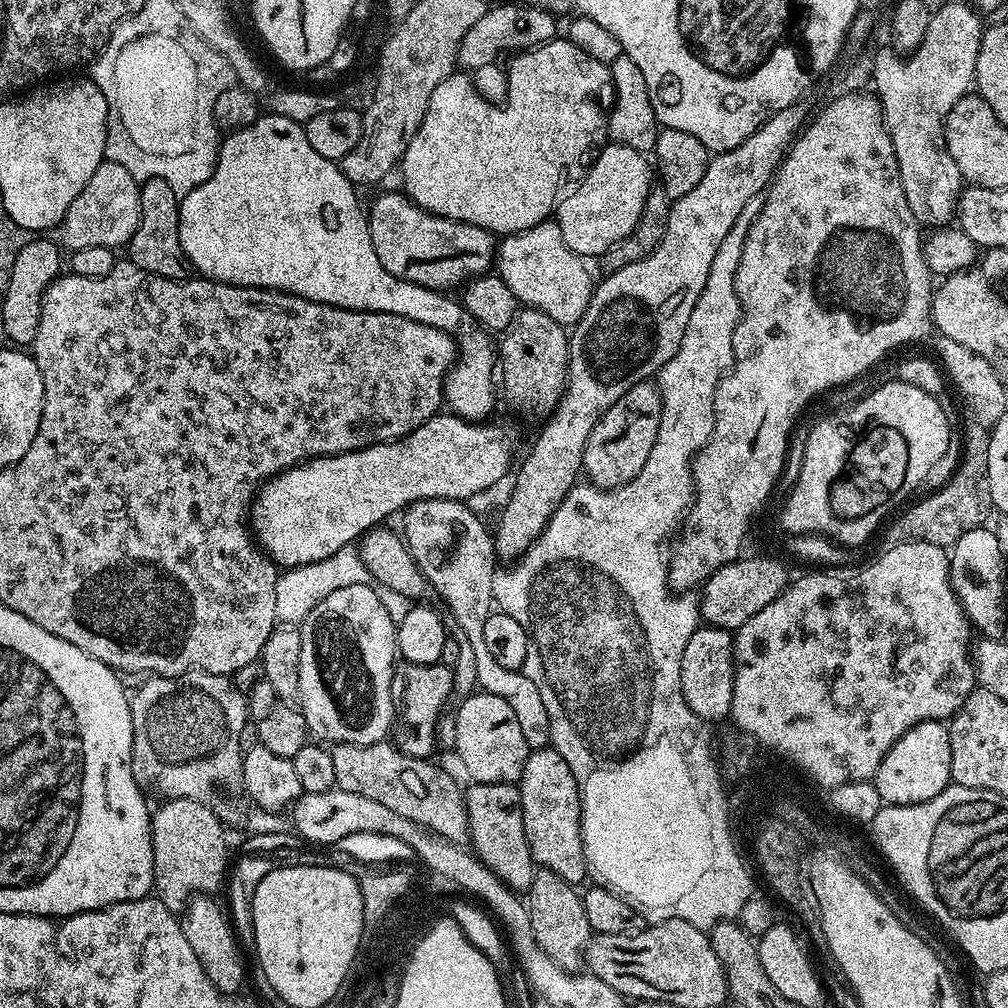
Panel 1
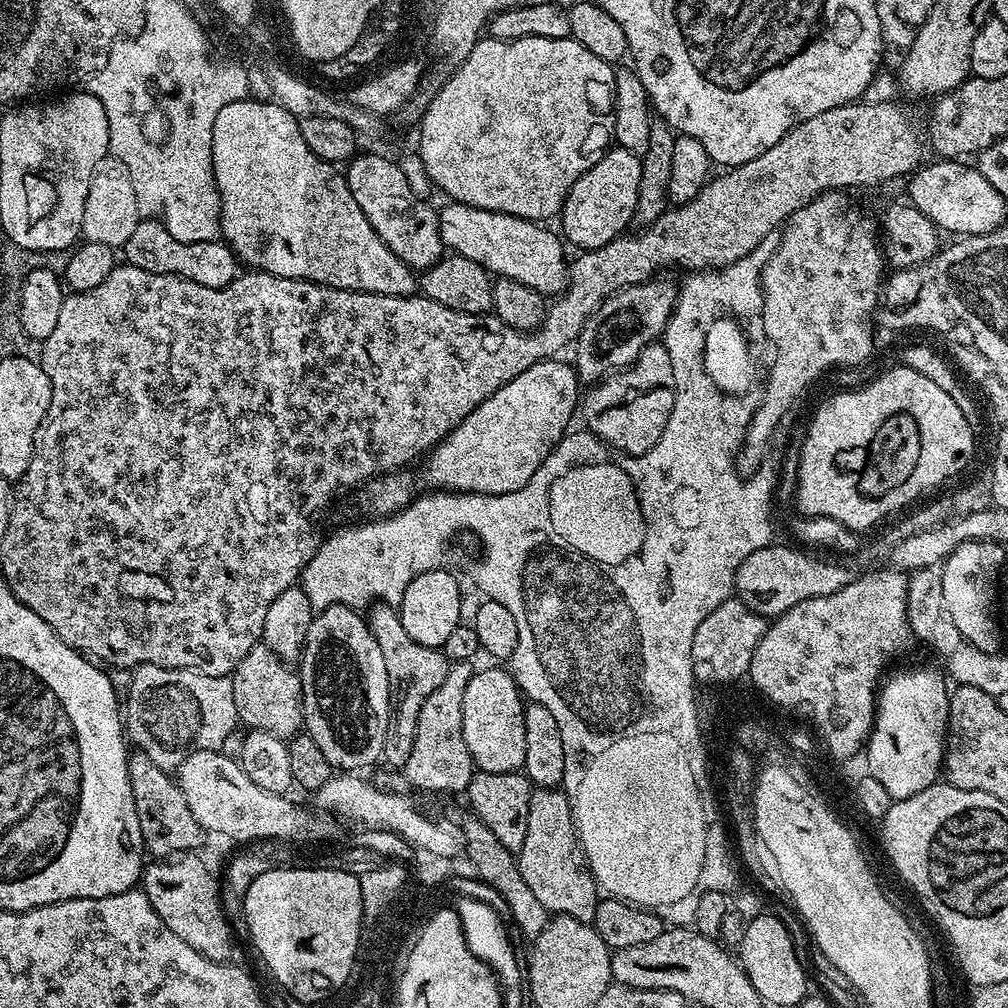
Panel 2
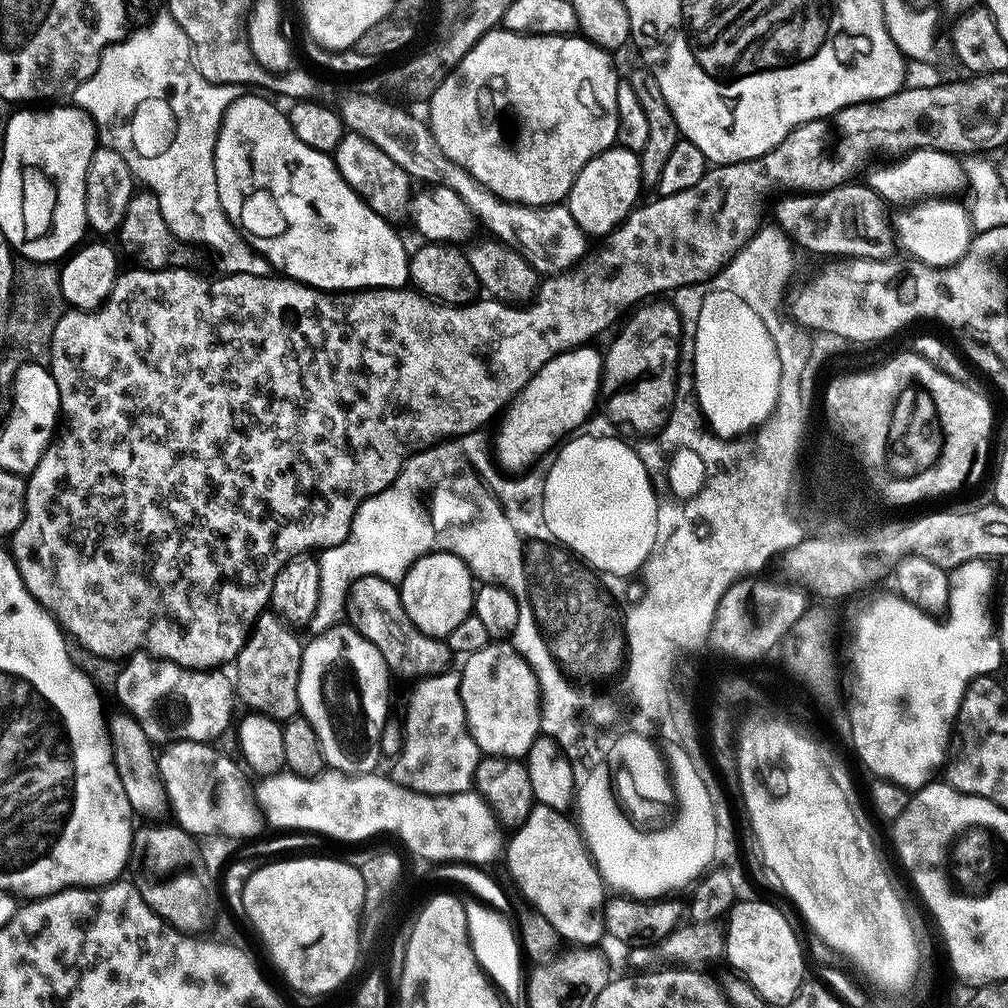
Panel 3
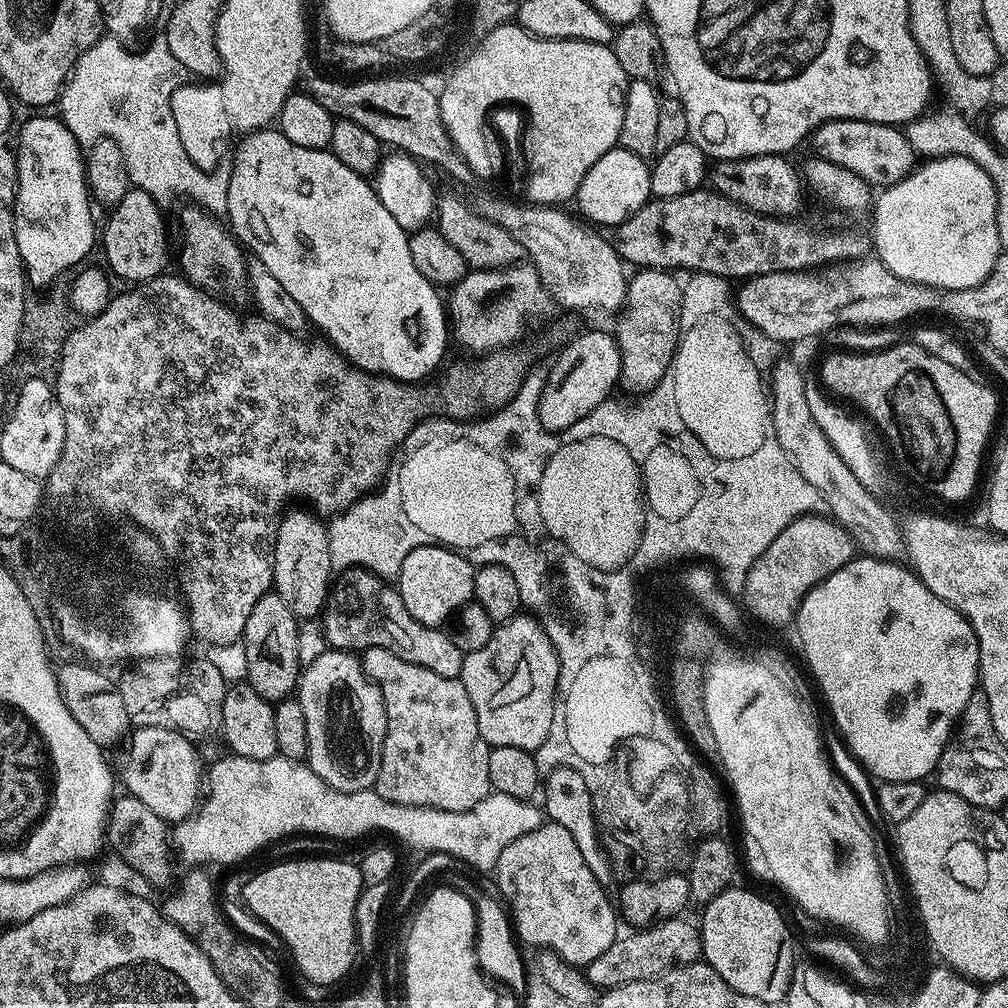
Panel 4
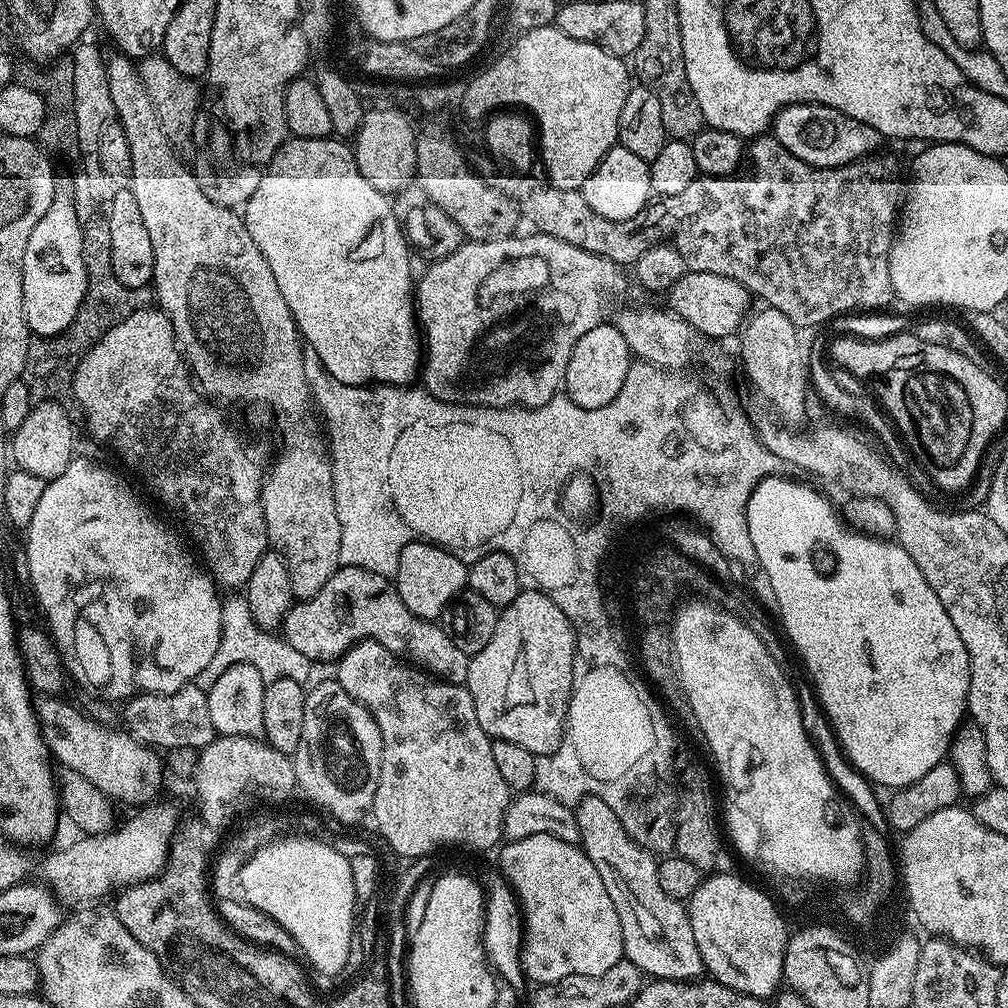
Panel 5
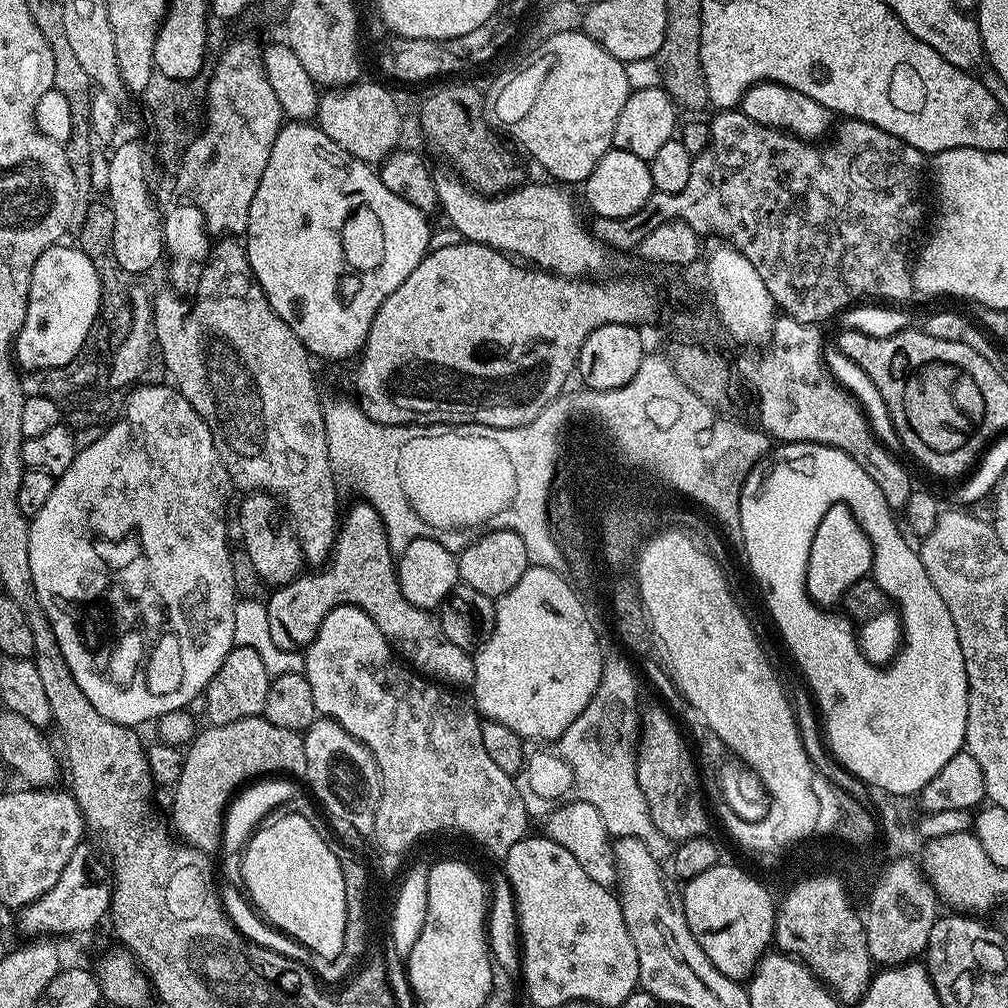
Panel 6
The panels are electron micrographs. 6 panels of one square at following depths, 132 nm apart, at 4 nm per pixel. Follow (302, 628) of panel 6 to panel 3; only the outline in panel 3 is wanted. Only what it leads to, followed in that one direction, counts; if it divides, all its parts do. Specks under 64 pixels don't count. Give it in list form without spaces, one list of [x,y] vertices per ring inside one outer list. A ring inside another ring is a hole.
[[[363,576],[352,583],[350,589],[350,612],[356,615],[354,627],[361,632],[382,654],[389,669],[400,676],[406,676],[410,682],[423,680],[426,676],[441,676],[449,671],[453,652],[439,636],[428,636],[406,614],[402,606],[400,589],[391,580],[377,576]]]

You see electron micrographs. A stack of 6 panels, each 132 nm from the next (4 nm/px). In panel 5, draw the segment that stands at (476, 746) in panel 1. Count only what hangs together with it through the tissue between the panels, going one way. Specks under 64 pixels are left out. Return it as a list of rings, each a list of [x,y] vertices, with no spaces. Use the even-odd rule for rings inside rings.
[[[521,590],[518,598],[499,609],[494,635],[478,655],[468,662],[468,693],[474,698],[474,710],[482,730],[493,740],[526,746],[537,758],[554,754],[562,742],[568,700],[572,696],[572,667],[576,657],[576,635],[571,622],[554,606],[544,592]]]

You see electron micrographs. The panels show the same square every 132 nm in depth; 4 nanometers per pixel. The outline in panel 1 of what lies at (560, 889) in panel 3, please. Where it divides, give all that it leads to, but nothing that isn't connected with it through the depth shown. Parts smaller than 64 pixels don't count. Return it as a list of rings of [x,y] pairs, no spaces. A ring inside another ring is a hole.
[[[556,747],[537,748],[528,753],[528,760],[524,764],[524,773],[520,775],[518,787],[532,859],[539,867],[548,868],[554,874],[558,874],[567,884],[580,886],[584,880],[584,868],[586,872],[586,861],[584,838],[580,835],[580,784],[576,781],[574,770],[570,770],[566,758]]]

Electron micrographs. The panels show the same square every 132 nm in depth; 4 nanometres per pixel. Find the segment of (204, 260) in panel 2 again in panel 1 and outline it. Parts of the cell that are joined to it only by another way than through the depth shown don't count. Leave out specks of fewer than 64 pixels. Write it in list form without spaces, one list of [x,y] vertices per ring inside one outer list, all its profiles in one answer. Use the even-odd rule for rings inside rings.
[[[145,180],[140,184],[140,221],[126,245],[127,259],[150,274],[158,274],[171,280],[187,280],[190,265],[184,258],[180,241],[181,197],[165,180]]]

